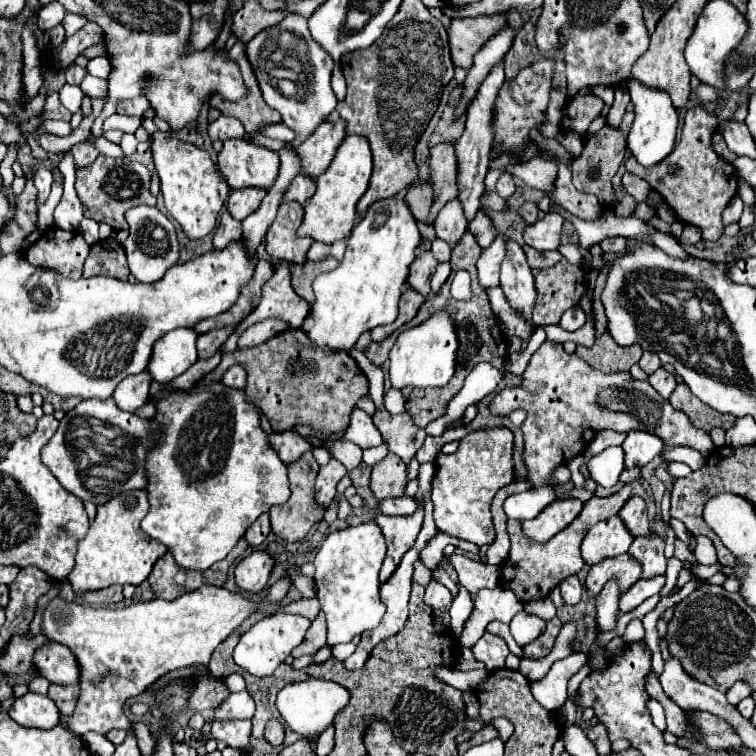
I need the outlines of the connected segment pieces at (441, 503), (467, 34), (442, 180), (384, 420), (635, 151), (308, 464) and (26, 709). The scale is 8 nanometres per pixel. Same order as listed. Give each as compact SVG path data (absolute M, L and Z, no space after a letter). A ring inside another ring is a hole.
M508 428L476 430L460 440L460 448L454 454L438 454L436 476L432 482L432 502L434 520L440 532L478 546L490 544L496 538L490 502L500 488L514 480L512 440L514 436Z
M496 12L496 14L484 14L476 18L460 18L452 20L450 24L450 50L452 50L452 60L454 66L470 68L474 54L502 28L508 24L508 14L506 12Z
M442 142L438 146L430 148L430 170L432 170L432 182L434 182L434 204L432 204L432 212L430 212L430 220L432 216L436 216L440 212L440 208L448 202L454 200L458 196L458 160L456 160L456 144L450 142Z
M377 408L373 420L382 434L383 441L388 445L389 452L394 452L402 460L406 460L406 464L416 456L418 448L424 444L426 432L418 428L406 412L392 415L385 408Z
M634 78L628 82L628 90L630 90L634 112L636 112L636 120L628 134L628 148L632 156L640 160L642 166L654 166L660 160L664 160L674 148L676 130L678 130L678 110L674 108L668 92L664 90L650 88Z
M304 452L300 460L288 464L288 478L290 478L290 500L284 506L272 506L270 508L270 526L272 532L284 540L284 542L300 542L308 530L324 520L324 512L326 508L316 500L316 492L314 492L314 480L318 474L318 462L314 460L312 452Z
M28 692L20 698L14 698L10 708L10 718L26 728L54 728L60 724L60 712L54 700L42 694Z

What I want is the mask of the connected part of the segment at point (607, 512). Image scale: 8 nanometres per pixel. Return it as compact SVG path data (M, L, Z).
M626 484L620 492L608 496L608 498L592 496L588 502L584 502L584 510L580 512L578 518L574 518L574 524L570 524L570 528L566 528L566 532L558 532L558 536L554 536L554 540L550 540L550 544L534 544L532 540L526 540L526 536L522 534L520 522L509 519L507 532L510 539L510 554L508 554L508 560L504 560L500 564L500 572L502 572L500 586L506 590L512 590L520 602L544 600L552 592L552 588L558 586L566 576L582 570L584 560L582 560L580 544L582 544L586 532L590 530L590 526L618 514L630 496L632 496L630 484Z

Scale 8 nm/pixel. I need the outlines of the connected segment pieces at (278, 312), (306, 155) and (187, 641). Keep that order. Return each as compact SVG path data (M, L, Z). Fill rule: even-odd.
M282 260L276 274L270 278L270 284L266 284L266 288L262 288L262 302L258 304L258 308L246 316L246 320L242 320L236 330L228 336L228 340L220 346L220 354L230 354L236 348L236 342L240 338L240 334L254 326L256 322L268 320L268 318L276 318L286 322L290 328L300 328L302 322L306 320L306 314L310 312L310 304L306 300L302 300L298 294L294 294L292 290L292 272L290 272L290 262Z
M338 120L322 124L322 128L318 128L318 132L310 136L310 140L296 146L302 158L304 174L318 178L322 172L326 172L344 138L346 138L346 120Z
M204 584L198 590L186 592L180 598L168 602L168 600L150 600L150 602L138 602L124 608L104 608L104 606L82 606L78 602L66 602L62 598L54 598L46 612L42 622L42 634L50 636L54 642L66 644L82 664L82 696L78 700L76 712L70 716L70 730L76 734L86 732L98 732L106 734L112 728L124 728L126 732L132 732L132 722L124 716L122 706L128 698L134 698L146 690L152 682L156 682L160 676L180 670L186 666L206 666L212 650L232 634L242 620L250 618L258 612L258 602L254 598L244 596L242 592L230 592L224 586Z

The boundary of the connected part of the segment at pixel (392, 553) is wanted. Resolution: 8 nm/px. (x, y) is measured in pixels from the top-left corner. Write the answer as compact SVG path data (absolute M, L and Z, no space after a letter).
M418 502L418 510L410 516L380 514L376 518L376 522L382 528L382 534L386 536L386 542L388 542L386 560L382 564L382 582L386 582L392 576L392 572L398 566L404 552L414 546L414 540L422 528L422 520L424 520L424 504L422 502Z

